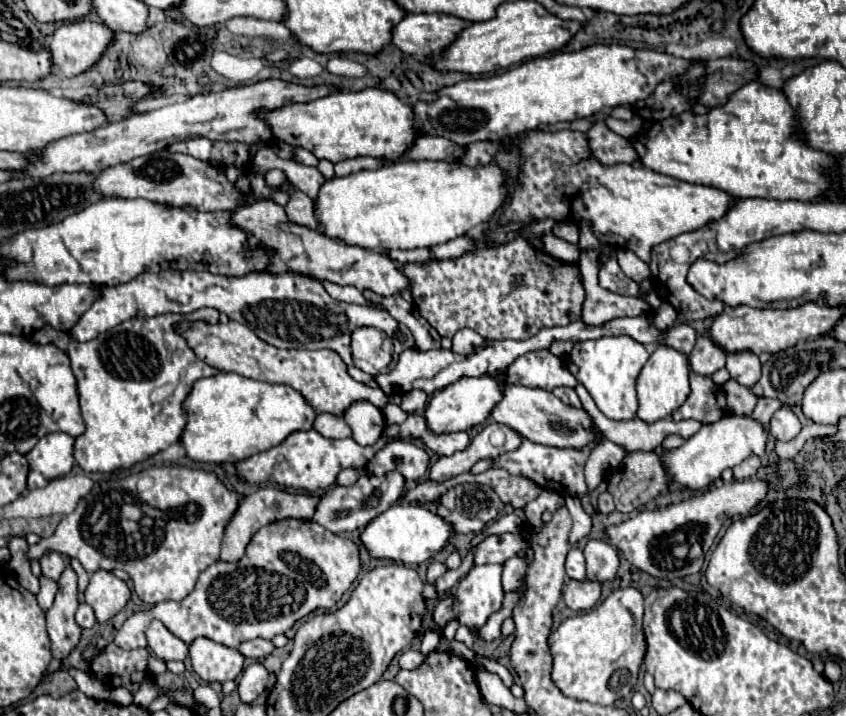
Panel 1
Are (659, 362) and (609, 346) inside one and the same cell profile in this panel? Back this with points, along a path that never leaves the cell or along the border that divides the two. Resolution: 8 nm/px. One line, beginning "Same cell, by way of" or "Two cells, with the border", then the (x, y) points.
Two cells, with the border (637, 418), (639, 401), (635, 386), (638, 375), (640, 375), (640, 371), (642, 371), (648, 359), (650, 359), (650, 355)

